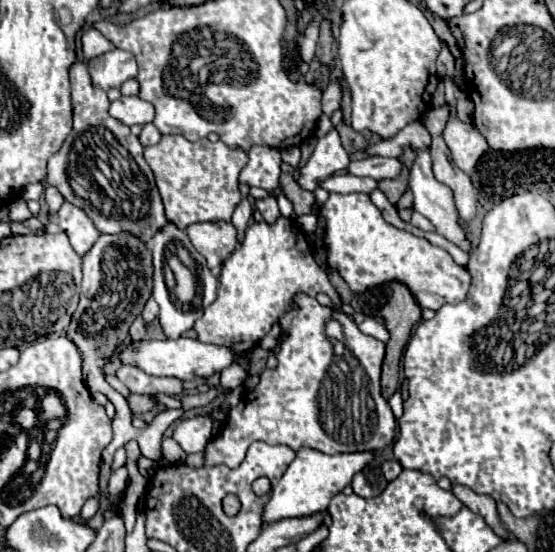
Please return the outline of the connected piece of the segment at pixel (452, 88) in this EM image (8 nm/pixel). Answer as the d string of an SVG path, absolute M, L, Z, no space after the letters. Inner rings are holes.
M442 77L446 85L446 103L452 105L452 121L448 121L444 131L444 141L452 153L452 161L466 173L472 173L480 161L480 157L490 149L484 135L472 125L462 123L456 117L456 91L458 87L450 77Z

